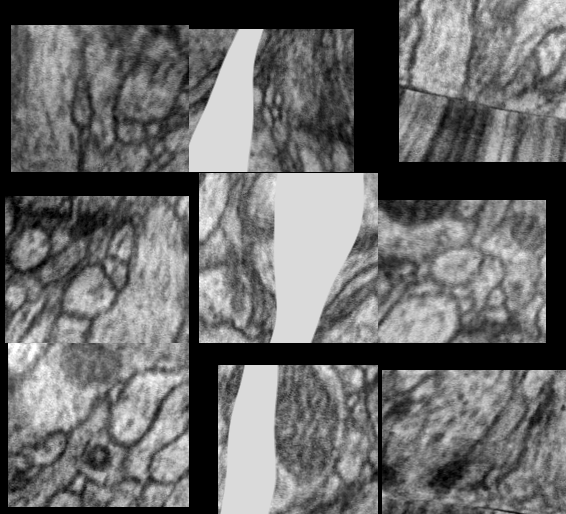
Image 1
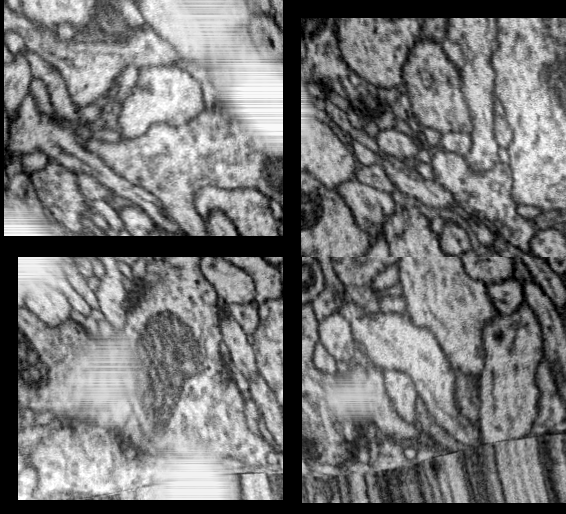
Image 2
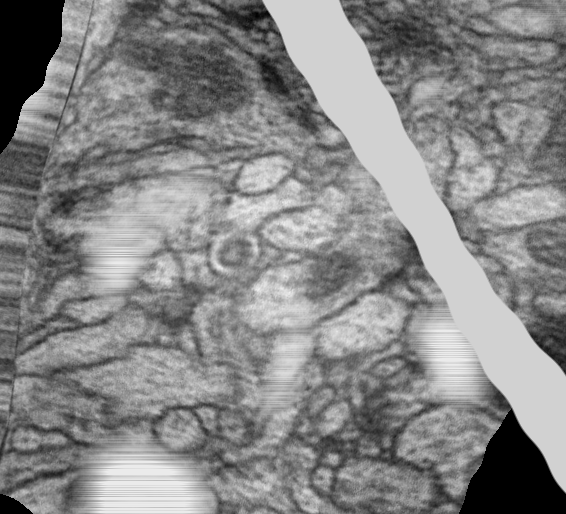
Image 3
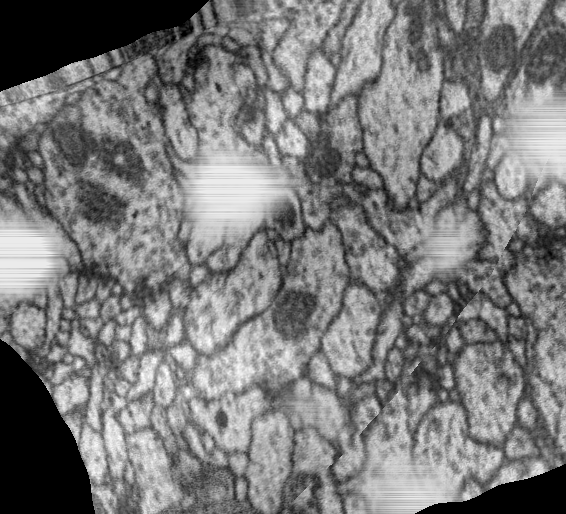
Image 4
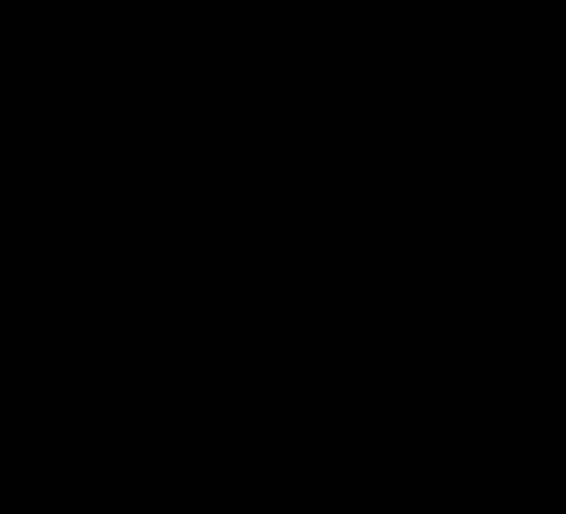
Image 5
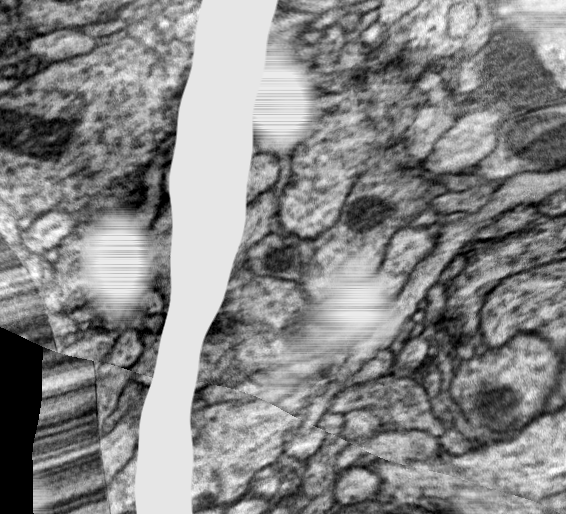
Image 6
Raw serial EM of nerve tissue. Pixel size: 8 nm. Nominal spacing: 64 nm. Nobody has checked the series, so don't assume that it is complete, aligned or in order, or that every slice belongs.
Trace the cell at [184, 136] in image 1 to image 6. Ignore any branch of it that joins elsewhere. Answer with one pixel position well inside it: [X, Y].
[411, 356]

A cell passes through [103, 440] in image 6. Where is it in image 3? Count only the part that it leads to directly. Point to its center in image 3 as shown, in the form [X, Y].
[68, 348]

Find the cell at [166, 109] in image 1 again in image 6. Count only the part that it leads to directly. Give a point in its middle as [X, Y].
[492, 397]

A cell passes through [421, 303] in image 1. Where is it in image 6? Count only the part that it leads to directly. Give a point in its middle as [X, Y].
[407, 248]

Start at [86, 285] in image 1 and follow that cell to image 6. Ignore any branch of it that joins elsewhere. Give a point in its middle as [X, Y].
[305, 441]

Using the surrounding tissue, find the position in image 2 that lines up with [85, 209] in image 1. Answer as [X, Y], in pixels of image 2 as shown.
[499, 214]

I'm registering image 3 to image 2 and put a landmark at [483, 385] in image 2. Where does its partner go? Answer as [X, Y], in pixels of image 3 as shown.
[66, 385]

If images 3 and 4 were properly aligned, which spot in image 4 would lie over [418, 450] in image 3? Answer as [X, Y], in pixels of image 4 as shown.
[450, 424]

